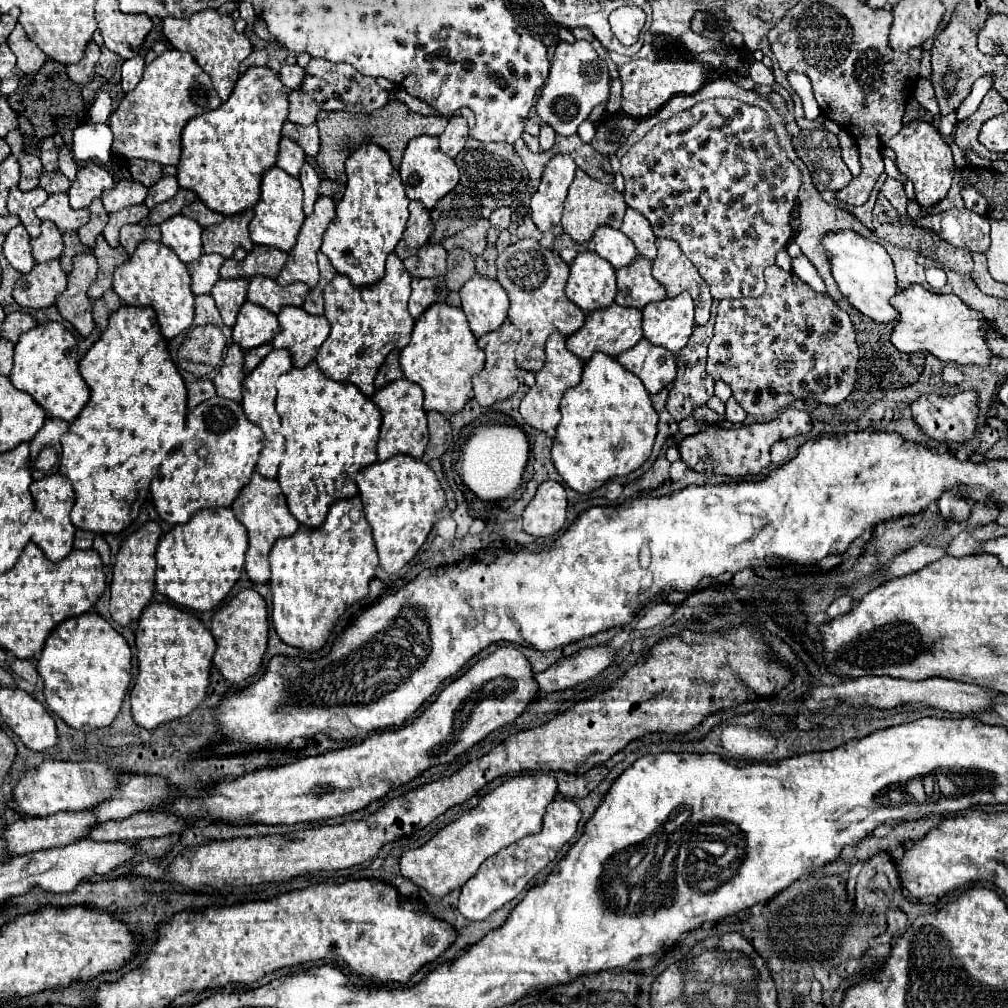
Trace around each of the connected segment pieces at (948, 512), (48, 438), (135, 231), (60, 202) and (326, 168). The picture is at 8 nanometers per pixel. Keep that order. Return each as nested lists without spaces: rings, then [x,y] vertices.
[[[945,491],[941,495],[941,499],[937,501],[937,507],[939,507],[939,513],[945,519],[963,521],[963,519],[969,517],[971,507],[973,507],[973,501],[969,501],[967,497],[963,497],[963,495],[955,493],[955,491]]]
[[[47,419],[45,425],[37,431],[37,435],[35,435],[33,441],[31,441],[31,475],[33,475],[33,479],[45,477],[45,473],[41,473],[41,471],[37,471],[37,469],[33,467],[39,451],[41,451],[43,447],[47,447],[47,445],[59,449],[59,437],[61,437],[67,429],[69,429],[69,423],[67,423],[67,421]]]
[[[125,225],[121,227],[121,245],[125,247],[125,251],[131,255],[135,251],[135,247],[145,241],[159,241],[161,233],[157,225]]]
[[[67,193],[49,195],[49,199],[41,207],[37,207],[35,215],[41,221],[53,221],[59,227],[59,231],[79,229],[85,223],[89,223],[89,211],[87,209],[71,209]]]
[[[389,101],[385,107],[365,115],[365,113],[333,113],[333,111],[319,111],[317,115],[317,127],[319,127],[319,135],[321,135],[321,149],[317,153],[317,165],[321,167],[321,171],[339,183],[345,183],[345,159],[363,143],[377,143],[379,147],[383,147],[393,165],[399,167],[403,151],[407,147],[407,143],[413,137],[419,135],[441,135],[441,131],[445,131],[447,127],[445,117],[439,115],[421,115],[421,113],[413,113],[405,103],[401,101]]]

